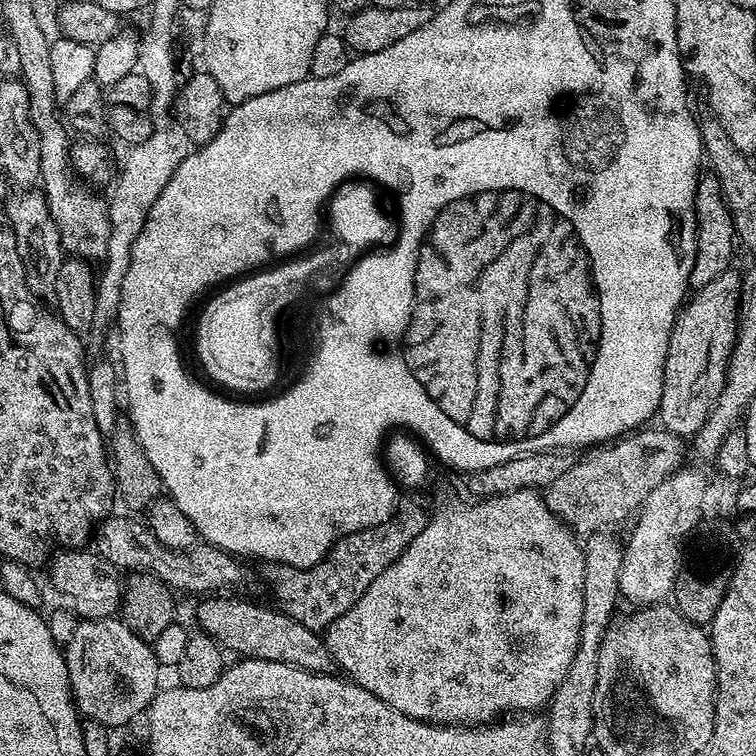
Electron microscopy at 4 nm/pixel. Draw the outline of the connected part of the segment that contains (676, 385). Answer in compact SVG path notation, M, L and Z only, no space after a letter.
M736 270L723 272L714 278L714 282L695 289L676 315L664 363L658 413L658 424L663 431L673 432L681 438L695 437L714 410L718 394L722 394L730 354L734 350L741 291L741 273L736 273Z

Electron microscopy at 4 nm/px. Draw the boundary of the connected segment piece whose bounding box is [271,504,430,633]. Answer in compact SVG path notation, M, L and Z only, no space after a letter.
M424 504L410 506L402 509L399 515L390 517L388 522L382 522L378 526L363 528L349 536L343 536L328 549L327 556L313 568L291 568L285 564L273 567L272 592L276 595L275 603L287 616L302 622L310 630L323 633L335 620L342 618L362 594L422 534L427 526L430 516L424 513Z

